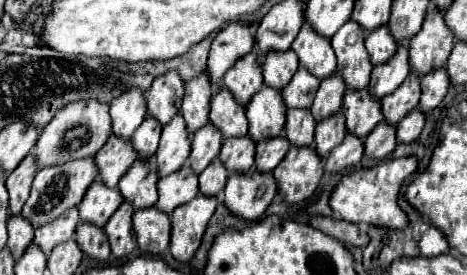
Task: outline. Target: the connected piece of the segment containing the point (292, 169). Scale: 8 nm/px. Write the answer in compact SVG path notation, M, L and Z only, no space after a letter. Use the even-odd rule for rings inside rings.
M312 147L302 149L290 149L286 157L280 161L280 165L274 169L274 177L278 183L278 193L284 197L284 203L294 205L310 199L310 195L316 191L320 177L322 177L322 159L316 155Z

